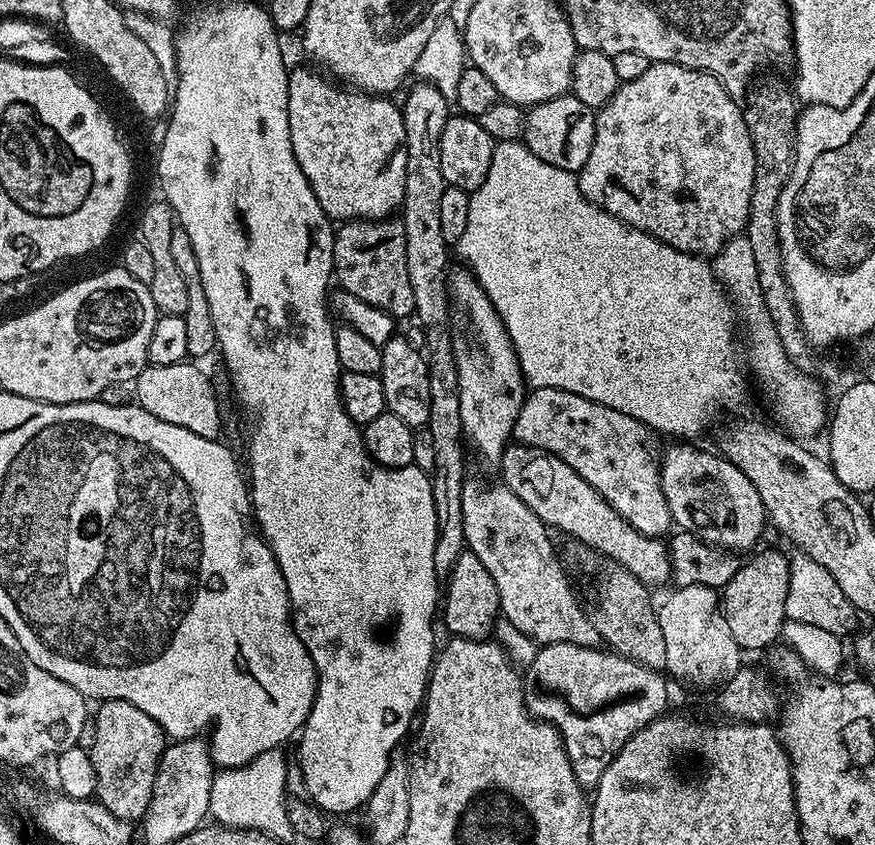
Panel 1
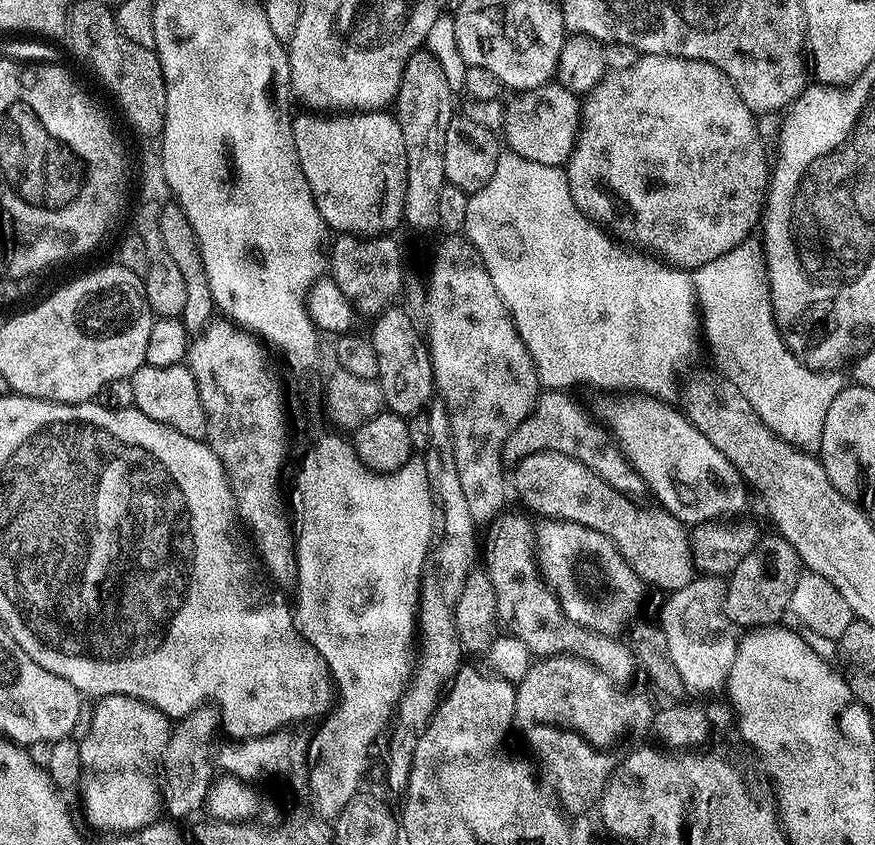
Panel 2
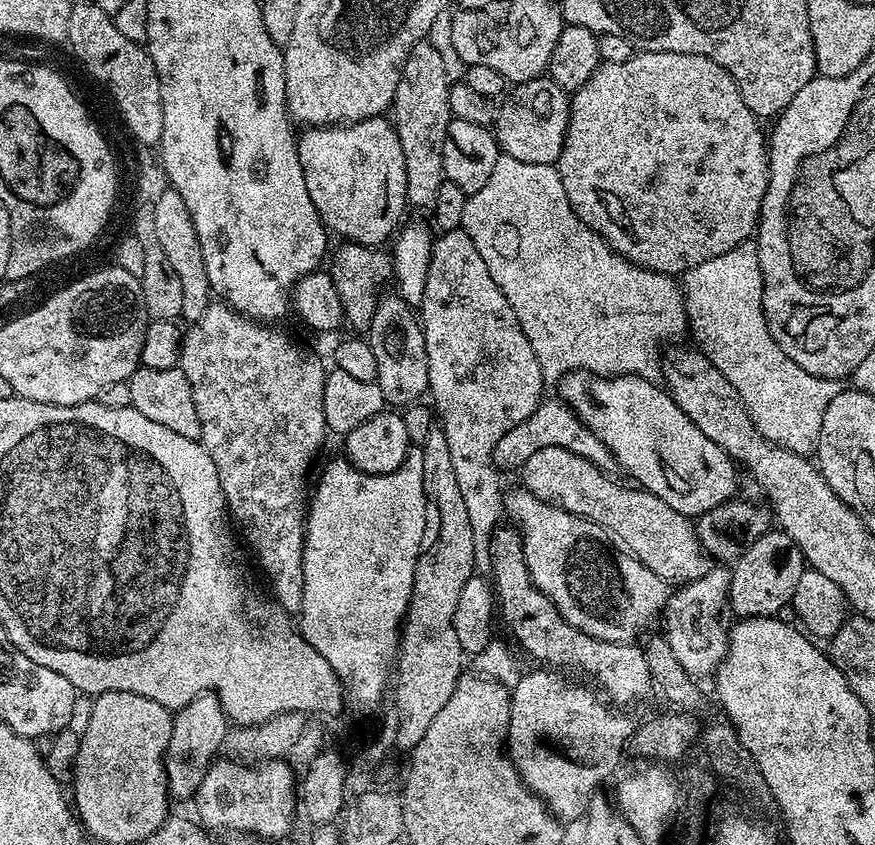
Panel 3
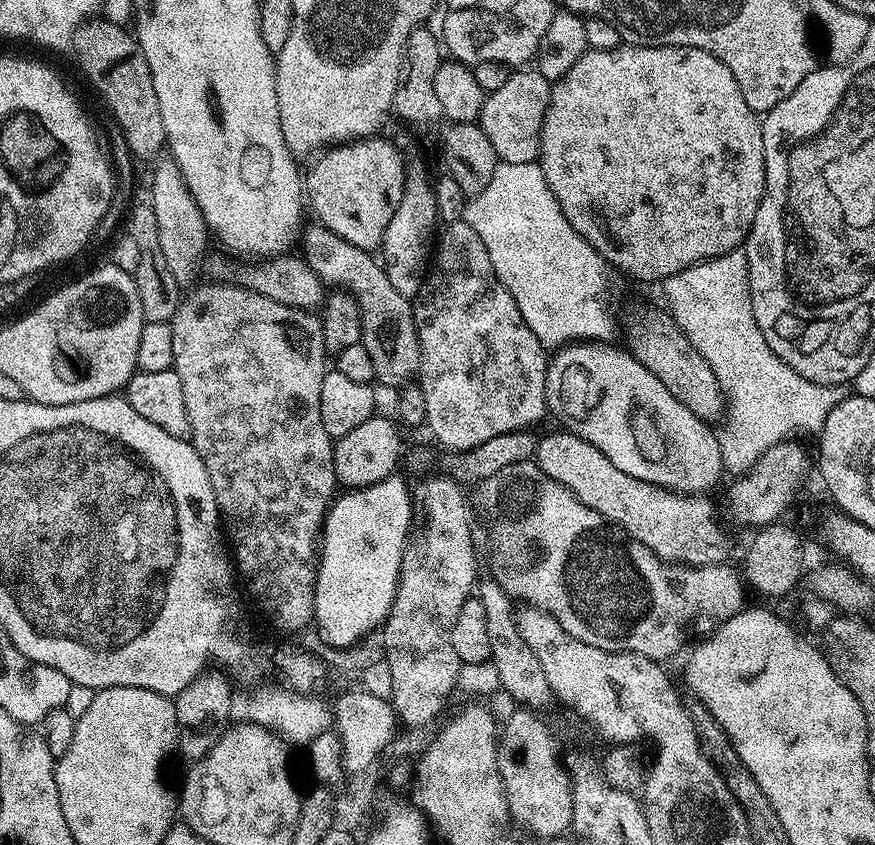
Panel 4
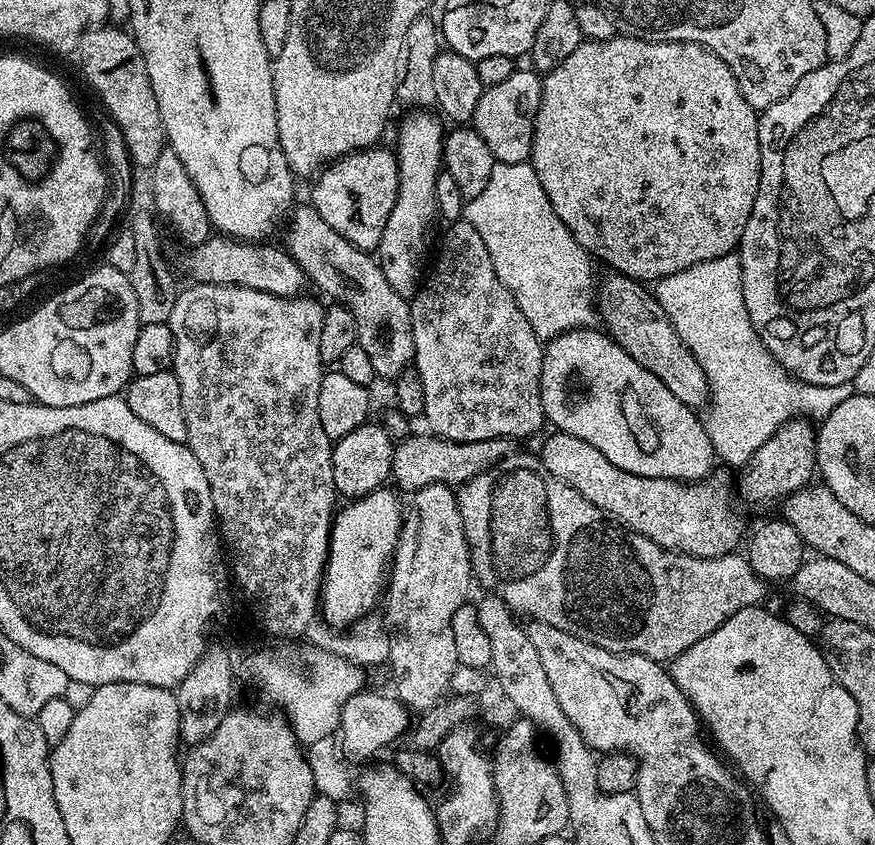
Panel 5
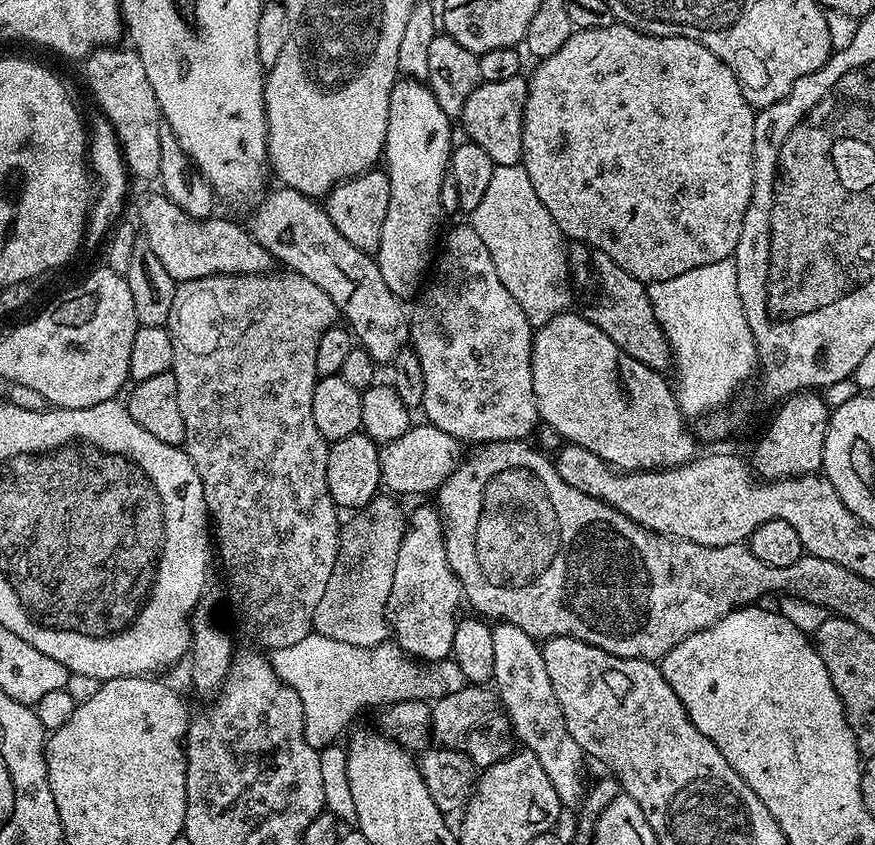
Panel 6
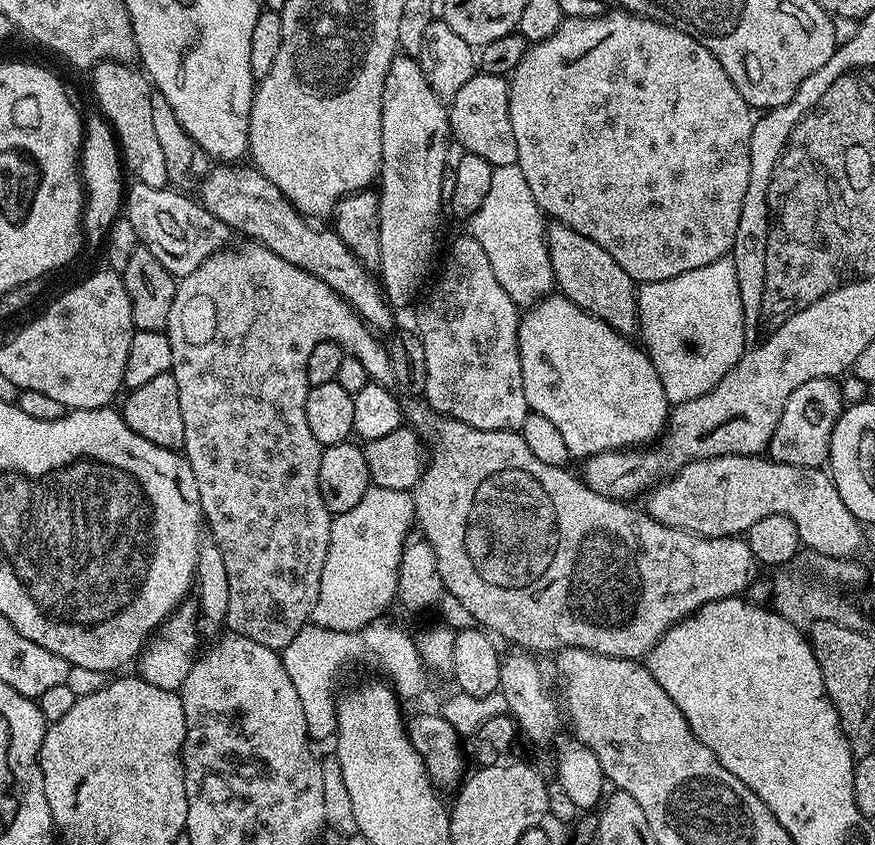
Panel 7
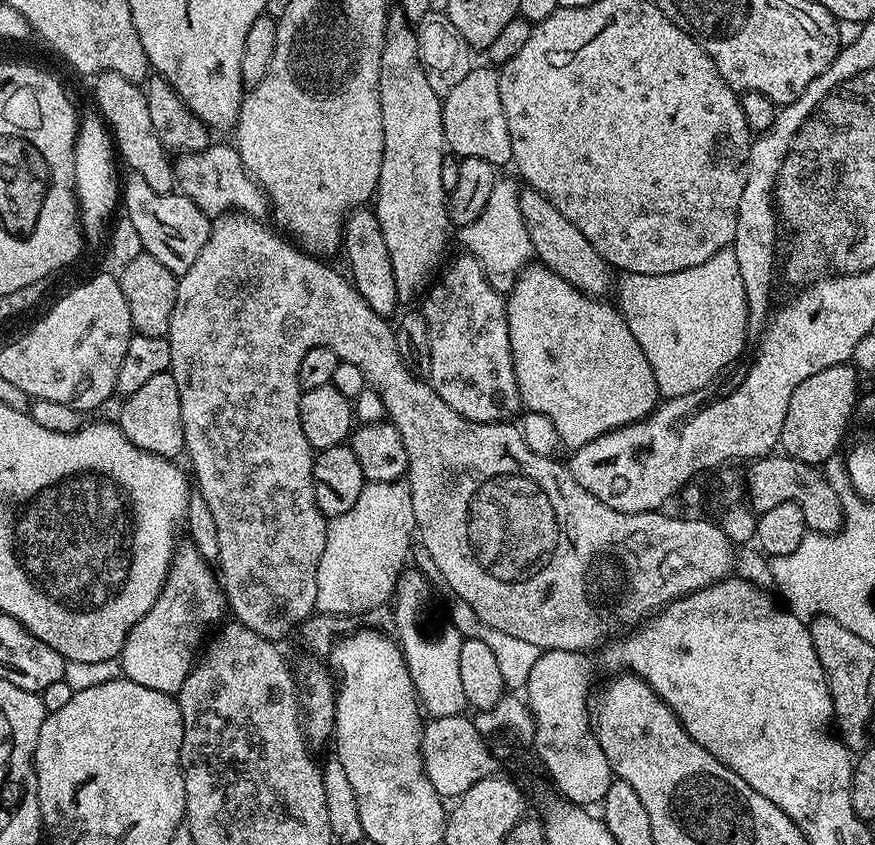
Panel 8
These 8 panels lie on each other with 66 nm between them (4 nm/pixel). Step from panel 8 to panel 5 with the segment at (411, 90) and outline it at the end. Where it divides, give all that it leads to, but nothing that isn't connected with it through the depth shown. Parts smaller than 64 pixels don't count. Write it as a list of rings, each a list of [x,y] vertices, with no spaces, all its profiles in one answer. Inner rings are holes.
[[[428,110],[409,112],[412,113],[401,122],[394,143],[398,162],[398,202],[394,202],[394,210],[390,210],[390,222],[386,222],[386,230],[382,230],[378,249],[378,263],[386,274],[386,282],[390,282],[396,293],[405,298],[411,298],[420,291],[426,272],[424,255],[428,252],[428,227],[438,220],[434,182],[442,170],[446,135],[439,115]]]

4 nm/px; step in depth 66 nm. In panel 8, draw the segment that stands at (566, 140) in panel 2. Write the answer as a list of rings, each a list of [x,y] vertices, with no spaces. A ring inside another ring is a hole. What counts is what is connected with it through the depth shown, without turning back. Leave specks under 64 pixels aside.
[[[492,66],[473,67],[470,74],[466,74],[466,78],[462,78],[462,82],[458,82],[458,86],[454,86],[454,90],[450,90],[447,96],[443,97],[442,103],[444,109],[442,110],[442,126],[444,127],[444,142],[447,151],[457,158],[482,158],[486,162],[490,162],[494,166],[501,166],[500,164],[508,164],[512,158],[512,151],[510,150],[510,130],[506,127],[506,113],[502,111],[502,94],[498,94],[498,72]]]

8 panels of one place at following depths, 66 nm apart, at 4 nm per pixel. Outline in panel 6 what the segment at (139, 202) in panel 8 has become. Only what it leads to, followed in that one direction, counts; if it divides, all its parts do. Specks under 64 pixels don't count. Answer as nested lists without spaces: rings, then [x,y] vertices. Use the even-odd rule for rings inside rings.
[[[155,195],[141,202],[138,224],[143,239],[148,241],[150,250],[154,250],[170,278],[183,282],[207,276],[259,276],[273,271],[272,256],[249,234],[243,223],[217,218],[195,220],[186,210],[174,206],[168,196]]]

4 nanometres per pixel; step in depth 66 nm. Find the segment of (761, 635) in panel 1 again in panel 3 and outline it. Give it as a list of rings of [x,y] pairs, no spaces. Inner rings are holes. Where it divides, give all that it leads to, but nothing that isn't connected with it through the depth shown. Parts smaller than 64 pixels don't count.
[[[769,530],[760,537],[753,539],[749,548],[731,565],[732,584],[728,587],[727,607],[737,612],[737,617],[776,616],[783,608],[787,609],[794,598],[794,590],[798,586],[798,578],[806,571],[806,561],[800,547],[782,530]]]

